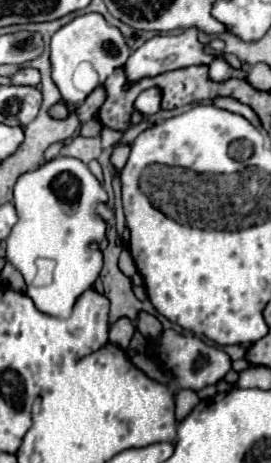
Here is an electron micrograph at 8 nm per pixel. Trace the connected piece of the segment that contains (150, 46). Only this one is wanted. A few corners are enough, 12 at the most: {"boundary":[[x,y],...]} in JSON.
{"boundary":[[197,31],[157,35],[123,65],[125,89],[165,71],[207,65]]}

